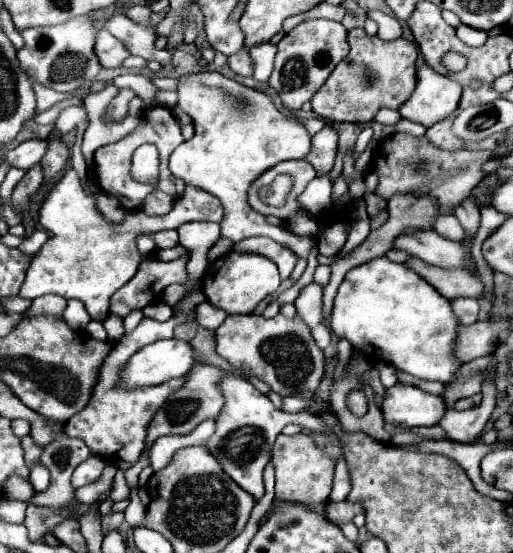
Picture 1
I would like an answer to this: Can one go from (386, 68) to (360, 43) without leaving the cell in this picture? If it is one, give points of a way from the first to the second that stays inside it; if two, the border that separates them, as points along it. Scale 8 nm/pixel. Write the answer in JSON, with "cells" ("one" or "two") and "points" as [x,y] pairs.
{"cells":"one","points":[[370,59]]}

